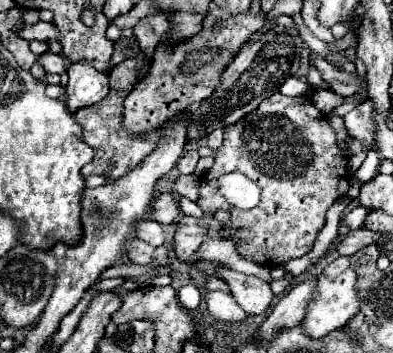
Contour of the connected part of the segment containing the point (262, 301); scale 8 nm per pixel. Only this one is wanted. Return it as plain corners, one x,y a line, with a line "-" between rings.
224,264
216,266
216,274
230,286
230,292
232,292
236,304
246,314
262,314
268,308
268,304
274,296
268,282
264,282
256,276
246,276
246,274
234,272

